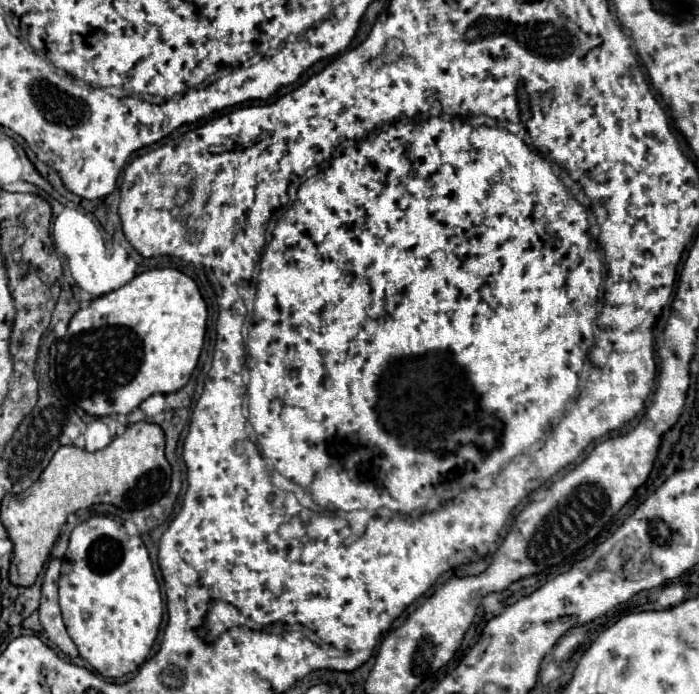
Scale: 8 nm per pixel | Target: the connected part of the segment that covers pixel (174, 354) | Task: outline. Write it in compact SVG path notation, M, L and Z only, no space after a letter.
M150 269L150 271L144 271L140 275L136 275L130 283L126 283L124 287L116 289L116 291L110 291L98 299L94 299L90 303L90 307L86 309L80 309L74 313L74 317L70 319L70 325L68 325L68 331L66 335L58 341L58 355L56 355L56 381L58 381L58 389L62 391L64 397L68 397L74 405L78 405L80 409L84 409L88 415L94 415L94 417L108 417L108 415L114 415L114 413L122 413L122 415L128 415L130 411L134 411L146 397L154 395L154 393L162 393L162 395L168 395L168 393L174 393L178 389L182 389L196 363L198 363L198 355L202 351L202 343L204 343L204 333L206 333L206 317L208 317L208 311L206 311L206 303L196 287L196 283L184 275L182 271L178 269Z

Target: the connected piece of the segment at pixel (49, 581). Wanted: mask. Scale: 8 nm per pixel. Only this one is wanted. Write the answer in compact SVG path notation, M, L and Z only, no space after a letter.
M52 559L46 567L44 583L42 583L42 599L40 599L40 623L44 631L48 633L48 639L66 655L78 657L78 649L70 635L66 633L66 627L62 623L60 607L58 607L58 577L60 577L60 559Z

